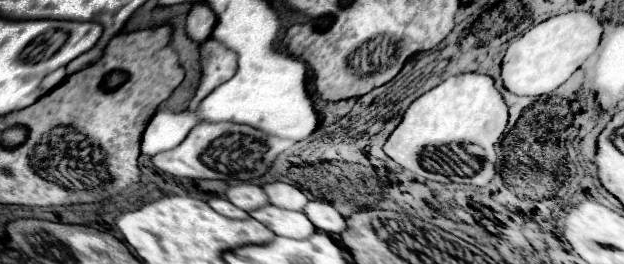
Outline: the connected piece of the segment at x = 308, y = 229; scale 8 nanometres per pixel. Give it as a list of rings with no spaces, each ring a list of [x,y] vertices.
[[[266,205],[262,209],[252,211],[250,217],[260,221],[262,225],[266,225],[272,233],[276,233],[280,237],[304,239],[304,237],[310,237],[312,233],[316,233],[314,225],[308,221],[308,217],[304,217],[304,213],[298,213],[298,211],[286,211],[280,207]]]

